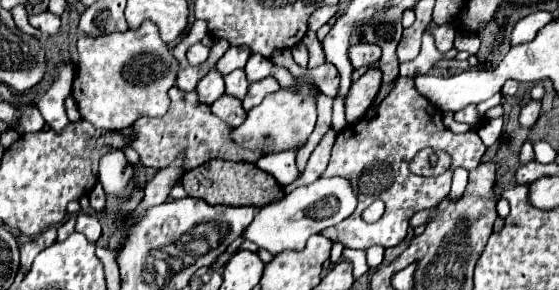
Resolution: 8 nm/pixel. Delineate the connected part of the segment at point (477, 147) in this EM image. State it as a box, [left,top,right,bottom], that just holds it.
[321,78,485,250]

